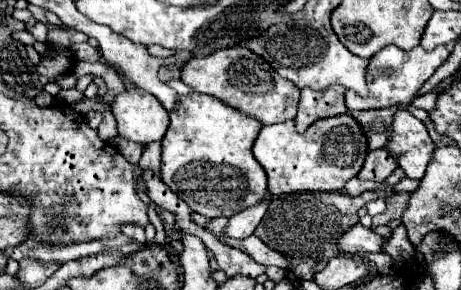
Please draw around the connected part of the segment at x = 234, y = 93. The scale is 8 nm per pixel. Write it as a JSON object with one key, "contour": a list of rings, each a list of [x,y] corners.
{"contour":[[[230,47],[224,51],[216,51],[208,57],[190,59],[184,65],[182,81],[190,85],[194,91],[208,93],[236,107],[238,111],[262,121],[264,125],[296,117],[300,89],[288,79],[282,79],[260,55],[256,55],[248,47]]]}

